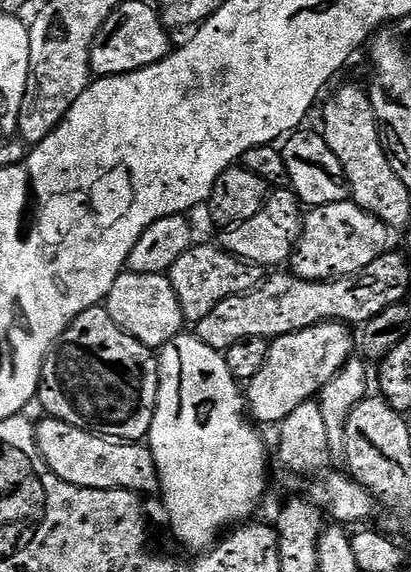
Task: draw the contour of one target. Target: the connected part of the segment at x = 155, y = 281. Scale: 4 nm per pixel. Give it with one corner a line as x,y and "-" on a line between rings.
126,270
117,278
115,285
111,285
103,306
107,313
111,313
111,321
115,321
119,329
131,333
135,341
154,349
167,346
175,336
182,334
184,327
181,326
187,323
168,274
152,275

